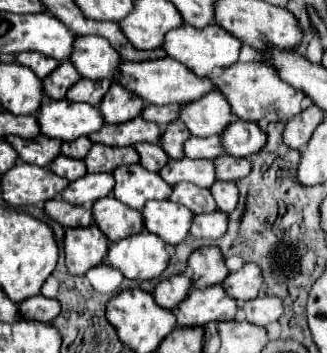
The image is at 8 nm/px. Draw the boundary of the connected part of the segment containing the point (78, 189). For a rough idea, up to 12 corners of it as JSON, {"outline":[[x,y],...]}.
{"outline":[[111,173],[85,175],[61,197],[73,205],[93,207],[113,193]]}

